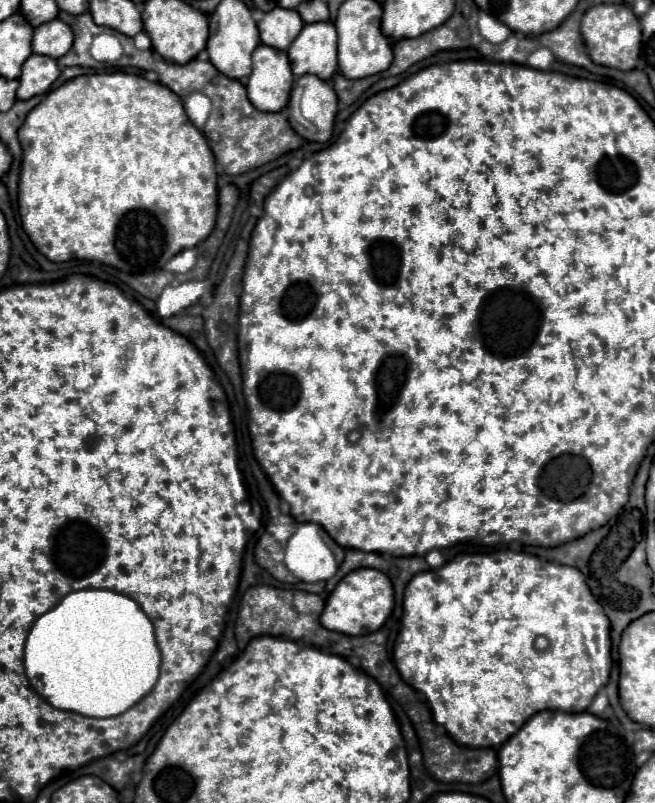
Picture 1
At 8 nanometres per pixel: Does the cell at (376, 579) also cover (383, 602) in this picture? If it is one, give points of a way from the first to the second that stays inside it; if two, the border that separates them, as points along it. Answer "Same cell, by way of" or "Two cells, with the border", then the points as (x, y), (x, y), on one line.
Same cell, by way of (387, 589)

